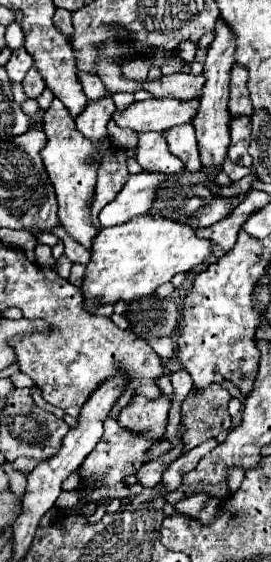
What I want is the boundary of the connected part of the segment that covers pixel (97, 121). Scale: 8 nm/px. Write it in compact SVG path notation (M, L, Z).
M112 94L98 98L98 100L88 100L86 108L78 114L76 118L76 128L88 136L90 140L102 140L108 138L106 124L110 122L110 114L116 110Z

